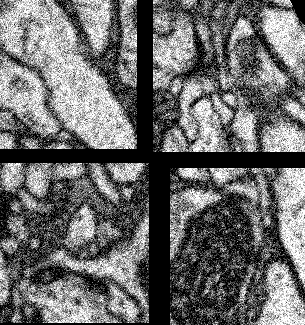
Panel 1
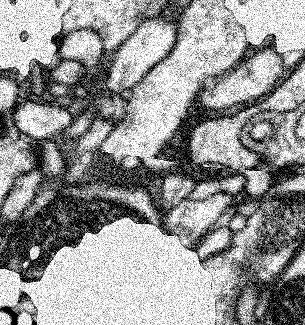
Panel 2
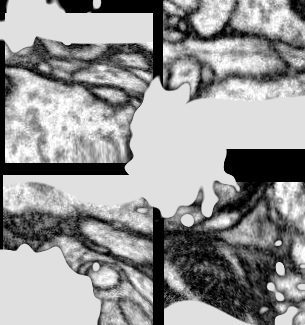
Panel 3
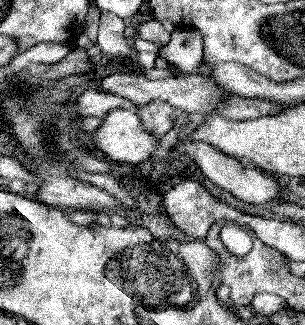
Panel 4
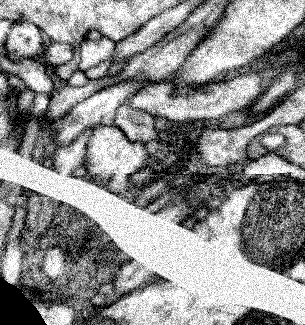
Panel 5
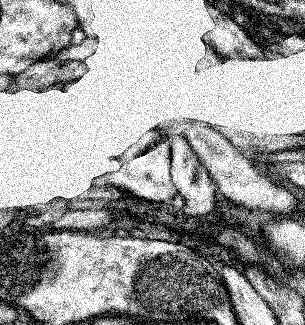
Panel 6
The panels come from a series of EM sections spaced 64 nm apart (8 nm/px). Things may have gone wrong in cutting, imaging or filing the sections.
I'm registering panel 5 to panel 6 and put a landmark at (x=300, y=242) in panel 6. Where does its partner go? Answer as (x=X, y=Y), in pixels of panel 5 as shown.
(x=265, y=99)

